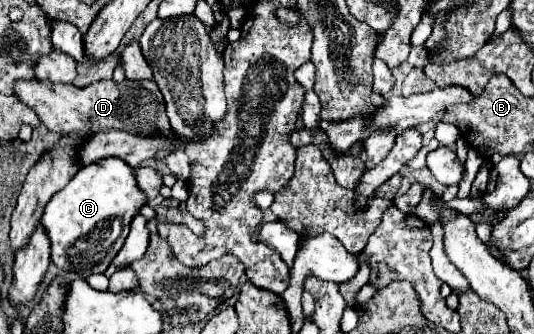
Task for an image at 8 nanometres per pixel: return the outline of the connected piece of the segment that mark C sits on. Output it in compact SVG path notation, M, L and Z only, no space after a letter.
M110 157L94 165L84 165L70 183L48 201L42 215L42 225L52 241L52 261L56 267L84 279L92 273L104 273L122 249L130 233L130 223L144 203L146 195L140 191L134 169L126 165L126 161Z

